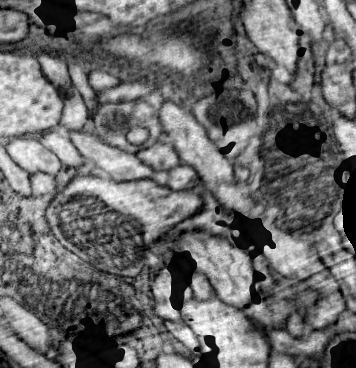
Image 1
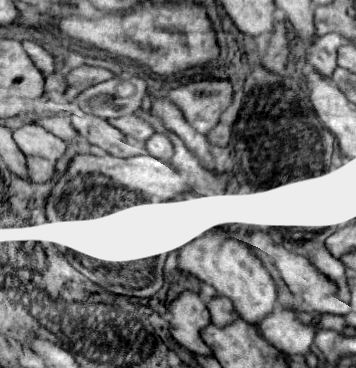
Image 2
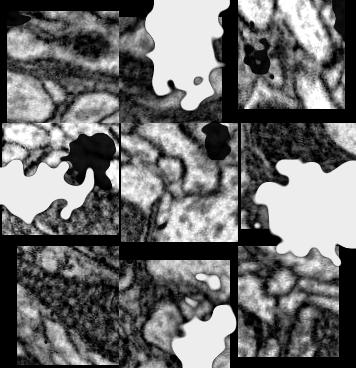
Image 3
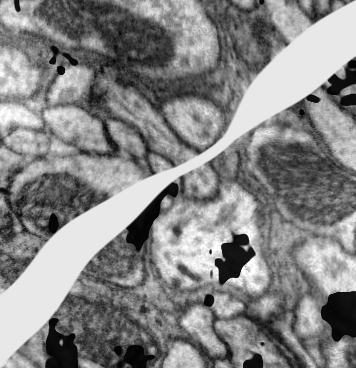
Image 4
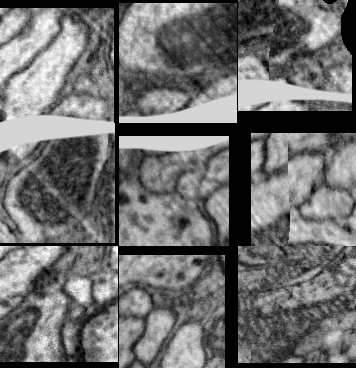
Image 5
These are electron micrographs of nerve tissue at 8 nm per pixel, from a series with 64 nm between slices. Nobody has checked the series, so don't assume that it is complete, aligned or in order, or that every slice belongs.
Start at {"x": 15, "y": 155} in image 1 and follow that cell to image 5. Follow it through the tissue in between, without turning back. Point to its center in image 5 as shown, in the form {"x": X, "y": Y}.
{"x": 323, "y": 203}

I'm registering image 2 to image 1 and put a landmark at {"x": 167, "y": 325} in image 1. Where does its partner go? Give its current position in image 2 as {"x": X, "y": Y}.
{"x": 181, "y": 347}

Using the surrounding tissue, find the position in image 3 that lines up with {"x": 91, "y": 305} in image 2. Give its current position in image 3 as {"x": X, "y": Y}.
{"x": 91, "y": 284}

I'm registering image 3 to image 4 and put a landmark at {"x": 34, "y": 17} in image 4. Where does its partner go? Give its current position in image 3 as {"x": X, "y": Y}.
{"x": 44, "y": 50}

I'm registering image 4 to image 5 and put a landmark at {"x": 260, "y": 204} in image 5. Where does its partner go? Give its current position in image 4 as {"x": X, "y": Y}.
{"x": 104, "y": 175}

